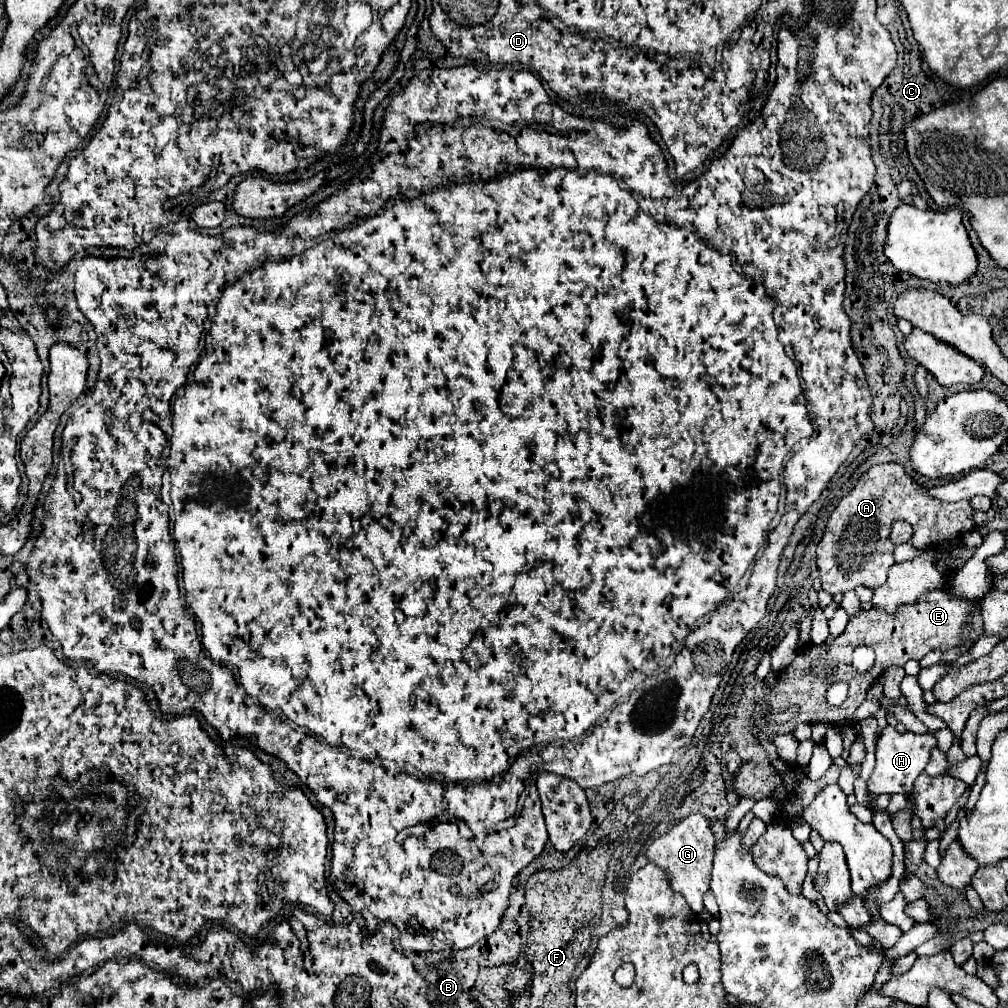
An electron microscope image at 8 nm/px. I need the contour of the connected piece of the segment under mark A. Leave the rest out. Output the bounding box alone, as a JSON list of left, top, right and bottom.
[817,464,975,594]

